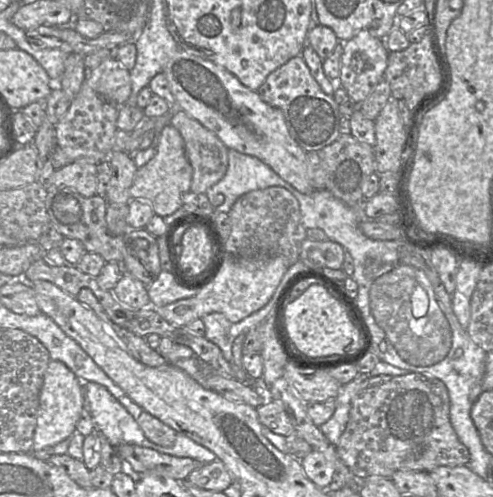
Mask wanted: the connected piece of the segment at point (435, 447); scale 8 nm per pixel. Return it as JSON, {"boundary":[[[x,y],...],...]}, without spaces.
{"boundary":[[[416,372],[371,377],[359,386],[352,397],[346,428],[335,445],[336,455],[359,479],[370,476],[390,478],[396,471],[431,472],[441,466],[466,466],[470,453],[453,429],[449,413],[448,390],[439,379]]]}

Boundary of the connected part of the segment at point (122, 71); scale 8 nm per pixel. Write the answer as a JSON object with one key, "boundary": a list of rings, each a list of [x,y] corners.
{"boundary":[[[113,58],[105,59],[93,70],[87,70],[87,83],[116,106],[127,103],[132,92],[130,71]]]}

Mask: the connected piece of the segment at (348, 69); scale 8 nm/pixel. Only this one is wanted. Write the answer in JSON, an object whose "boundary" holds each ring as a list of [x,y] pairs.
{"boundary":[[[360,31],[344,42],[337,84],[356,102],[363,102],[384,79],[389,51],[383,40]]]}

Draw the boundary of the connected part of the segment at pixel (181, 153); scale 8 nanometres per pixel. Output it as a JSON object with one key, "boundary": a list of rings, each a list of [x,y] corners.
{"boundary":[[[166,125],[161,132],[156,154],[135,173],[130,188],[131,198],[148,201],[157,216],[171,215],[181,207],[183,195],[190,191],[192,174],[193,169],[186,157],[180,132],[172,125]]]}

